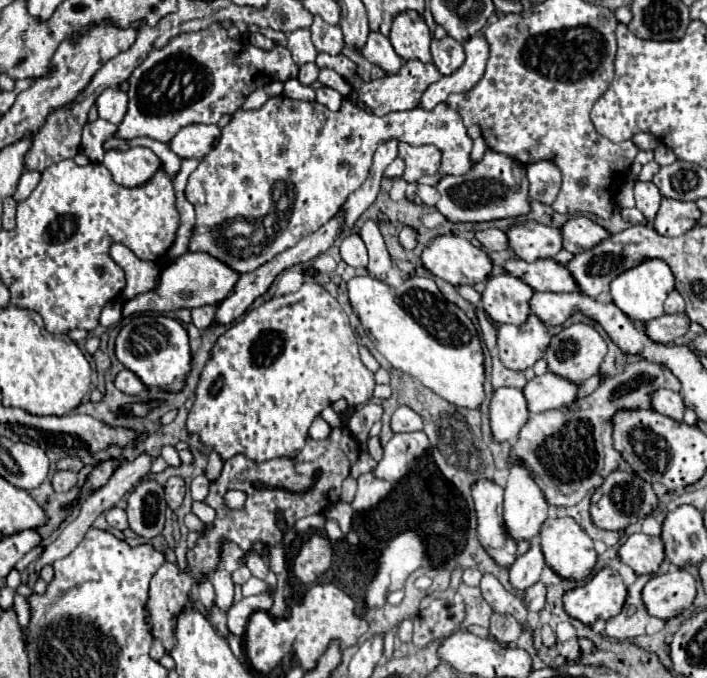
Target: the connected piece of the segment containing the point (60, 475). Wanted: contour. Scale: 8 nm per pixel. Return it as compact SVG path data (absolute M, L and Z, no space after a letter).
M55 472L53 474L53 488L55 492L69 492L77 484L77 474L75 472Z

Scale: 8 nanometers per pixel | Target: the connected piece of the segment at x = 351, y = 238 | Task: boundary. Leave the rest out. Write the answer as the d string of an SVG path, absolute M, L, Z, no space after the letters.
M349 234L343 238L341 246L341 258L353 266L353 268L367 268L367 248L359 234Z

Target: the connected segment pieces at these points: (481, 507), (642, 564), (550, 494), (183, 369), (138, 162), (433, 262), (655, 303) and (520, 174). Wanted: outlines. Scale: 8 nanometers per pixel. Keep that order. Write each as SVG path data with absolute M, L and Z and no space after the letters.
M477 480L471 486L477 510L477 538L487 554L509 568L515 562L517 542L509 538L503 526L503 488L491 480Z
M631 534L619 548L619 560L635 570L635 574L655 574L663 562L663 542L659 536Z
M647 360L627 364L621 374L607 378L591 396L577 400L575 408L559 408L529 416L527 424L519 432L517 442L511 446L509 466L525 466L533 474L535 482L541 486L549 504L575 506L589 490L599 488L601 482L613 470L617 470L621 462L621 454L613 448L611 440L611 416L619 408L649 408L649 392L657 388L679 390L681 382L665 366Z
M163 314L133 316L117 336L115 356L127 370L137 374L147 388L159 388L163 392L179 392L191 370L191 350L185 326Z
M145 146L129 150L109 150L105 152L103 166L111 172L117 184L133 188L145 184L159 170L159 158L151 148Z
M435 236L425 246L421 262L433 276L453 286L473 286L491 274L489 256L459 236Z
M649 258L625 270L625 274L619 274L611 282L611 296L613 296L613 302L619 306L619 310L623 310L631 320L647 322L663 316L663 302L673 288L675 288L675 276L671 268L665 262L661 262L661 258Z
M487 150L483 160L477 162L463 176L443 176L437 184L441 192L439 202L435 204L441 214L453 222L487 222L509 216L523 216L529 212L529 182L525 166L517 160Z

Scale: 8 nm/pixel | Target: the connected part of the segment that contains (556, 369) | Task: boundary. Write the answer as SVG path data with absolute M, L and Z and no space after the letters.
M571 324L569 328L563 328L559 334L555 334L549 342L549 350L545 352L545 360L549 366L549 372L573 382L583 384L587 378L599 372L599 366L607 354L607 344L601 338L601 334L591 324Z

